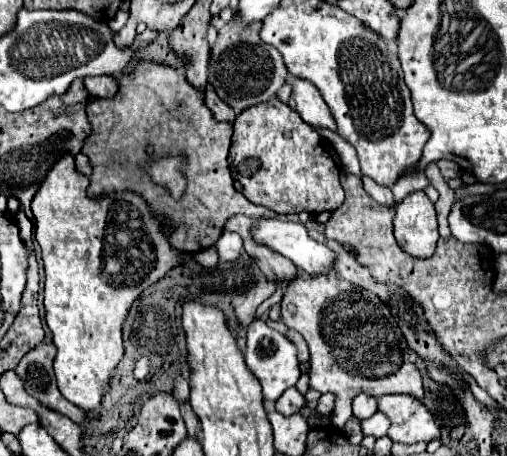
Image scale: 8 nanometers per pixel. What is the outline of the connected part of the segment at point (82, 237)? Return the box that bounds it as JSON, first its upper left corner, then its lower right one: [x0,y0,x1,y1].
[32,156,182,414]

